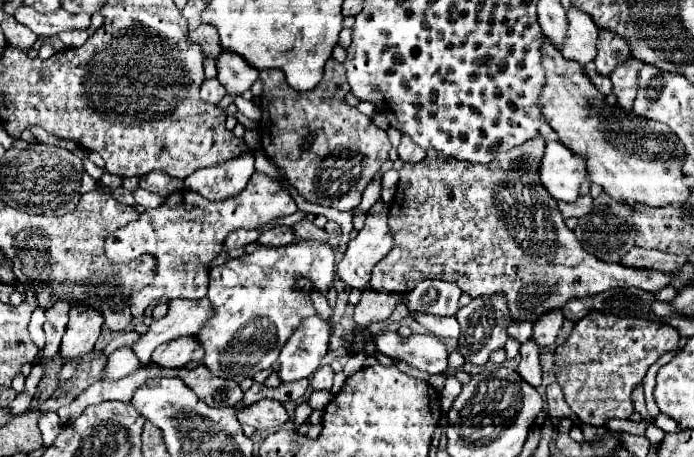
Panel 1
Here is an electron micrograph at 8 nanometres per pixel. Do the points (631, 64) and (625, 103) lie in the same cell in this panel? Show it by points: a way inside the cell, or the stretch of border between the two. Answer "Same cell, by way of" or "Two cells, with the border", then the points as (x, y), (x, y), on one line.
Same cell, by way of (625, 83), (617, 90)

